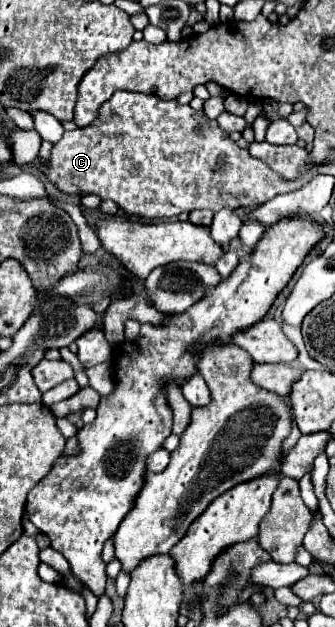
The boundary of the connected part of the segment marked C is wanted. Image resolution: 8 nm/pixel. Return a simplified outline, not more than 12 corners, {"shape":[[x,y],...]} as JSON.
{"shape":[[117,90],[35,170],[127,214],[259,206],[285,184],[177,100]]}

